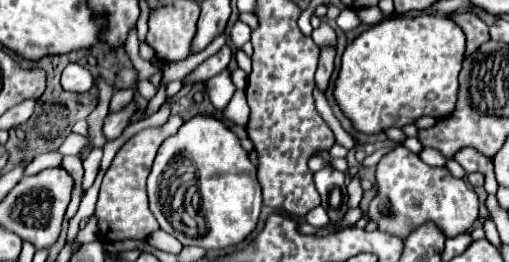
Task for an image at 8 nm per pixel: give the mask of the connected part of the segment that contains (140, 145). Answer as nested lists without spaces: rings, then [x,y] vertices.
[[[170,116],[164,126],[148,128],[132,136],[116,154],[110,168],[106,170],[100,186],[100,196],[96,202],[94,216],[98,218],[98,236],[106,242],[122,242],[122,240],[146,240],[154,230],[158,230],[158,222],[148,208],[148,194],[146,194],[146,178],[150,174],[152,162],[160,144],[178,132],[182,126],[180,116]]]

